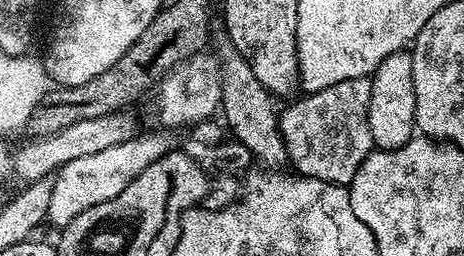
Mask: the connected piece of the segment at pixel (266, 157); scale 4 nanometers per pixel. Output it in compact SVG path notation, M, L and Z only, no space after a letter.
M226 37L217 39L214 40L216 43L213 51L223 72L221 115L227 118L227 127L232 131L230 134L235 141L248 149L256 164L267 169L282 168L284 166L282 163L288 162L287 150L285 141L279 132L280 112L277 107L275 111L274 105L271 104L273 102L271 92L265 90L261 81L257 81L253 69L247 64L245 57L241 57L241 53L237 53L231 39Z

